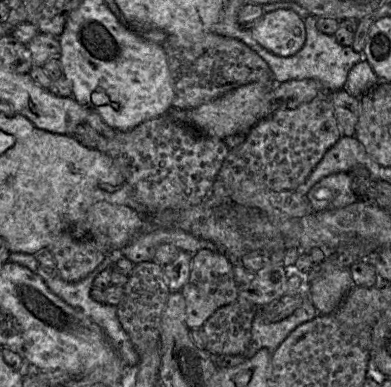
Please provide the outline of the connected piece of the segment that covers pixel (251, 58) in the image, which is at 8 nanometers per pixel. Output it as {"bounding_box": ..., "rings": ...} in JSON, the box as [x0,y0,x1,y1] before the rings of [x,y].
{"bounding_box":[162,33,274,110],"rings":[[[215,33],[205,34],[199,40],[168,36],[162,46],[173,80],[173,109],[188,110],[199,107],[250,83],[274,85],[274,76],[268,64],[240,40]]]}

